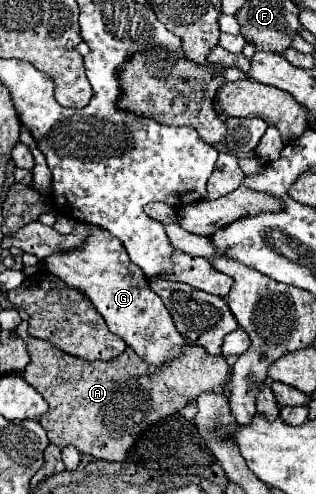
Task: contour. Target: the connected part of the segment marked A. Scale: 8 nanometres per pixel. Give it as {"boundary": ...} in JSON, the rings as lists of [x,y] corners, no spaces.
{"boundary":[[[22,320],[16,330],[17,335],[27,342],[29,356],[31,356],[31,364],[25,368],[23,378],[31,386],[35,386],[49,402],[49,412],[39,418],[41,426],[47,430],[49,442],[55,444],[57,448],[65,448],[73,444],[75,448],[81,448],[81,454],[91,454],[101,460],[113,460],[113,462],[127,460],[133,444],[147,430],[147,426],[151,426],[151,422],[177,414],[203,392],[223,392],[231,374],[225,356],[211,356],[209,352],[205,352],[205,348],[197,344],[185,346],[185,356],[169,360],[161,366],[145,364],[131,348],[127,348],[123,354],[107,362],[101,360],[87,362],[83,358],[69,356],[57,350],[51,342],[29,336],[27,329],[28,322]]]}

